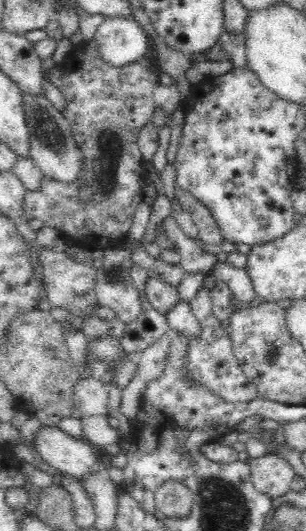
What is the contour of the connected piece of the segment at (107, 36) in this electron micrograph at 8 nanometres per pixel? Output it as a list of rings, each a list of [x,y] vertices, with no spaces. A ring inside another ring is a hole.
[[[104,16],[93,38],[102,60],[115,67],[132,64],[148,53],[150,37],[132,16]]]

